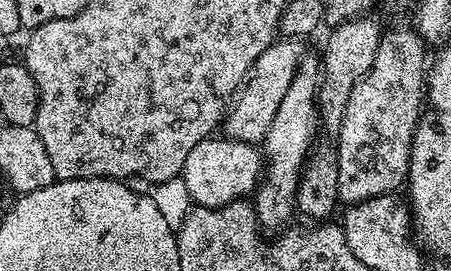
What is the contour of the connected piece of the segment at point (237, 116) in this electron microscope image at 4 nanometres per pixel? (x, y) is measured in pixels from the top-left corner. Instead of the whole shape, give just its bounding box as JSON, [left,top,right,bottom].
[224,40,304,144]

